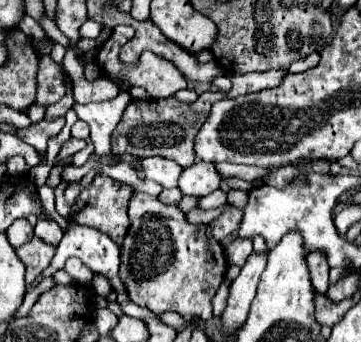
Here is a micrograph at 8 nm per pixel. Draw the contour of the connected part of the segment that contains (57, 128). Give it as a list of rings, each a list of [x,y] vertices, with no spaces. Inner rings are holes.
[[[64,116],[50,122],[42,120],[39,123],[32,124],[30,127],[21,128],[18,132],[18,137],[36,148],[41,155],[41,163],[47,164],[47,143],[49,139],[59,134],[64,125]]]

